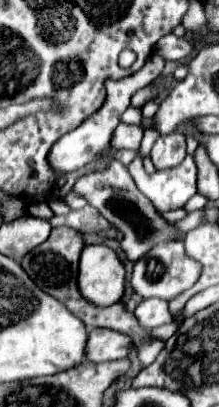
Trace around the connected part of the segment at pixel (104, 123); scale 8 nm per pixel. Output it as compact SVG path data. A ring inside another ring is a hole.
M152 54L152 58L144 64L142 70L138 70L138 74L132 74L124 80L118 82L108 82L108 98L104 102L104 108L100 108L92 118L88 118L80 128L76 128L64 135L60 140L52 146L50 150L50 158L52 158L52 166L56 166L56 170L64 170L64 172L74 172L78 168L84 168L86 164L94 162L110 144L112 132L114 128L120 124L120 116L124 114L124 110L130 106L130 98L136 90L152 84L164 70L164 58L160 54Z

